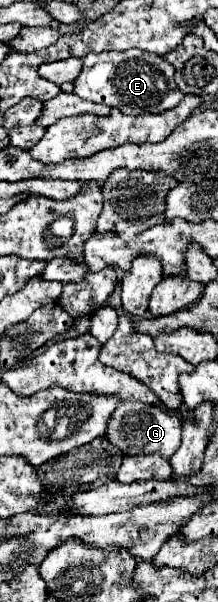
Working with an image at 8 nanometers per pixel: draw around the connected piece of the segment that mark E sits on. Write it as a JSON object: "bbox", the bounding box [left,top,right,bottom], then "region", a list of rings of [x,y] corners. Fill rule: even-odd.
{"bbox":[74,48,184,116],"region":[[[136,48],[126,52],[88,54],[84,58],[84,70],[74,82],[74,92],[84,100],[120,108],[120,112],[130,116],[160,114],[178,106],[178,102],[184,98],[178,86],[174,86],[174,66],[170,66],[158,54]]]}

